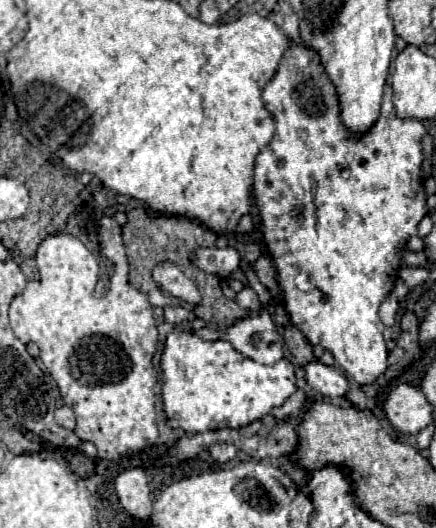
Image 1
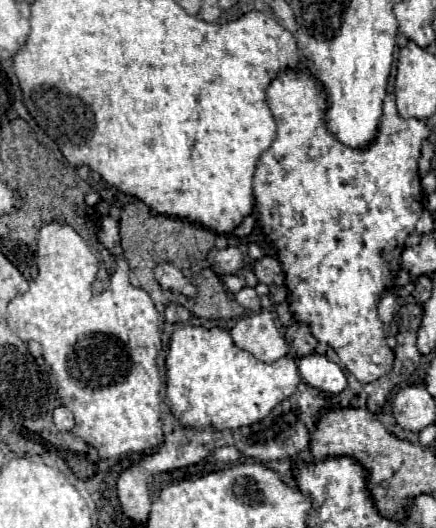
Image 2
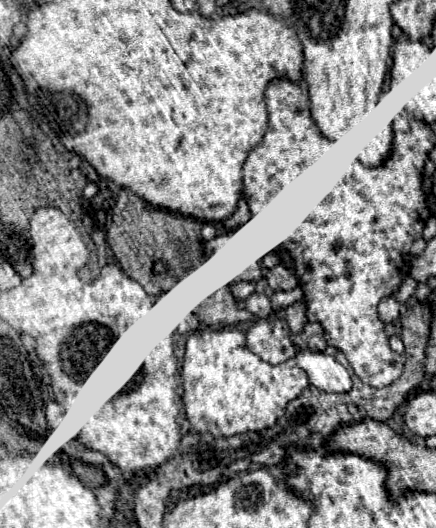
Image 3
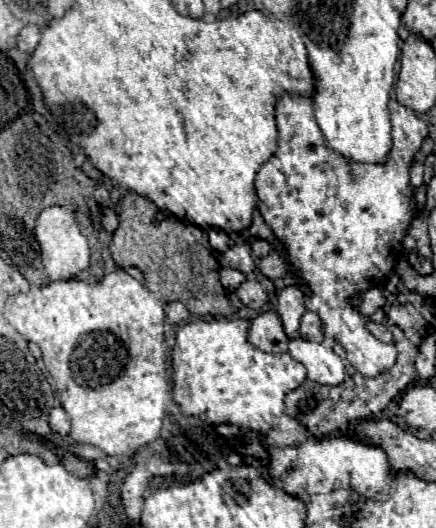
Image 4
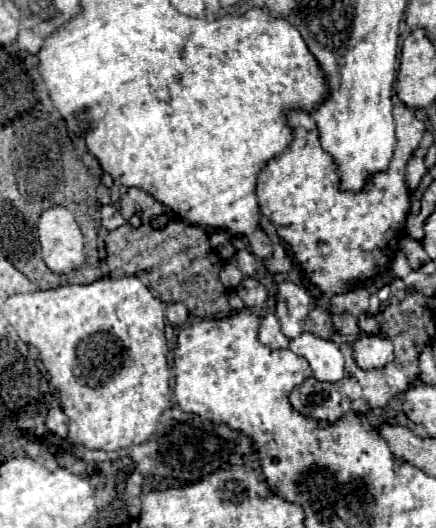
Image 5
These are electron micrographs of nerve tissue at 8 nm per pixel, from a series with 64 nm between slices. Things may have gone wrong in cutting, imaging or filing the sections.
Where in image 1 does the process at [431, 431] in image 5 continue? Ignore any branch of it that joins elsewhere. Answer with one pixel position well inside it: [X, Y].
[408, 409]

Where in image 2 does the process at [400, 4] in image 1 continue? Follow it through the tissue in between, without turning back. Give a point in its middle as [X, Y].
[415, 17]

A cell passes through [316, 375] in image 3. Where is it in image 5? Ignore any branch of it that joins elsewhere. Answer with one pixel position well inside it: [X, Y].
[326, 360]

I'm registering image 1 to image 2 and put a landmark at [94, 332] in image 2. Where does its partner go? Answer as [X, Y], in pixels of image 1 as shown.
[94, 332]

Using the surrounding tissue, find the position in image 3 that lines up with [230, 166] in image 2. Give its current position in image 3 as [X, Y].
[220, 157]

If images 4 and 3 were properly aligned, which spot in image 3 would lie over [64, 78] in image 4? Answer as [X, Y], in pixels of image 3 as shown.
[56, 71]

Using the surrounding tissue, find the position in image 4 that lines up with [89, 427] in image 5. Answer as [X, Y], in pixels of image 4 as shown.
[89, 427]

